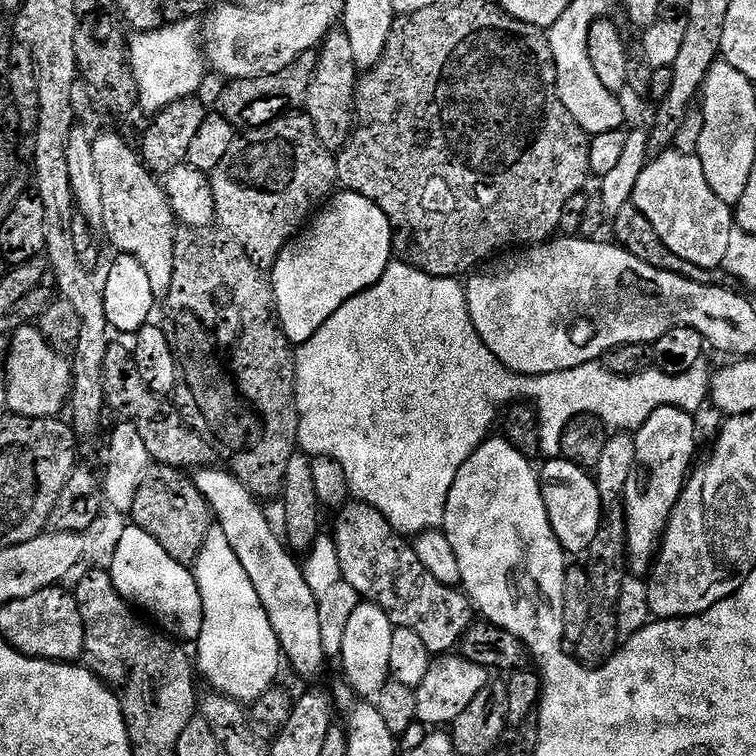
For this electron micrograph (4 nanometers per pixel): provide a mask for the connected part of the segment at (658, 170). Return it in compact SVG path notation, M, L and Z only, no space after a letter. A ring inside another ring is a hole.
M675 150L653 155L642 174L638 174L631 203L650 218L650 226L658 230L658 238L662 238L678 258L686 258L686 262L709 270L723 265L730 246L734 212L729 204L718 198L718 194L714 194L714 190L710 190L706 174L702 174L699 156L687 156Z

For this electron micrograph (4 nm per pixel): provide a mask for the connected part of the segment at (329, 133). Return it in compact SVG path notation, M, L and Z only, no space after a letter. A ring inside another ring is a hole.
M343 30L329 32L318 51L317 68L306 90L303 111L312 120L314 134L318 134L318 142L322 142L322 146L326 146L329 152L336 154L348 141L354 127L358 69L354 62L350 38Z

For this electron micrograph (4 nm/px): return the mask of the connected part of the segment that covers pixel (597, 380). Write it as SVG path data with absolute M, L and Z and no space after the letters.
M393 262L389 264L388 269L382 274L382 278L372 288L367 288L365 292L360 292L354 298L350 298L343 304L342 307L335 312L331 318L325 322L320 329L310 337L305 344L299 345L298 351L295 353L296 358L296 409L300 411L300 438L298 441L299 447L304 448L316 448L317 453L320 454L339 454L338 459L342 470L348 472L348 482L350 485L350 492L357 501L369 504L377 508L380 513L390 522L390 526L394 526L394 530L403 534L408 538L415 538L420 535L421 532L431 532L439 529L444 522L444 515L446 514L446 498L450 494L450 486L454 486L454 478L458 478L458 470L466 462L466 458L470 458L470 454L474 454L474 450L478 450L478 446L484 443L485 440L489 439L490 433L488 432L492 428L492 423L496 420L496 411L507 409L509 406L517 402L531 402L535 409L536 415L540 418L540 456L544 458L556 458L560 456L560 439L562 438L562 430L566 430L566 426L575 418L575 416L583 416L585 414L591 414L593 416L599 416L600 421L605 424L610 430L623 430L625 433L635 433L636 429L641 428L646 422L646 418L650 418L650 414L654 414L654 410L659 408L680 408L684 412L690 412L693 414L699 413L699 408L703 404L707 405L710 400L710 385L712 383L712 372L710 368L707 368L707 363L701 362L696 364L686 374L678 374L677 376L671 376L665 372L658 372L655 370L644 371L638 373L636 376L616 376L612 372L608 372L607 369L601 366L599 363L593 362L590 364L583 364L577 368L571 368L570 370L562 370L561 372L555 372L554 374L546 374L545 376L523 376L517 372L512 372L506 366L502 366L498 362L498 358L494 358L494 354L490 354L490 350L486 350L486 342L482 342L482 338L478 338L478 330L474 330L474 322L470 318L470 310L468 309L468 299L464 293L464 284L459 279L450 276L431 276L426 274L422 270L410 267L409 264L403 262Z

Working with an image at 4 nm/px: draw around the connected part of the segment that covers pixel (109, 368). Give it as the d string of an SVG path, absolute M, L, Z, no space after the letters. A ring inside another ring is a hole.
M109 343L102 366L104 375L104 398L109 409L117 408L127 423L133 424L146 445L149 457L157 465L164 465L181 470L197 470L217 463L218 457L212 447L184 423L180 410L171 399L156 396L142 382L142 374L138 374L136 359L132 357L131 347L126 343Z

